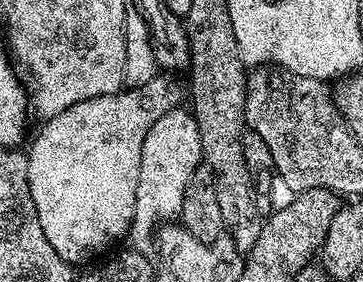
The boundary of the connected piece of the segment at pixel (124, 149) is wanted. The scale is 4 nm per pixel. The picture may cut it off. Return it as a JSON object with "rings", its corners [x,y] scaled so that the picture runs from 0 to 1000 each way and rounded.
{"rings":[[[433,266],[402,305],[380,312],[339,312],[309,337],[275,337],[264,351],[231,351],[231,365],[209,365],[187,379],[187,394],[165,394],[165,408],[135,418],[127,443],[105,472],[105,489],[85,507],[77,525],[77,663],[88,677],[88,720],[99,720],[99,762],[110,762],[110,805],[121,805],[121,833],[132,844],[132,862],[154,876],[154,904],[165,918],[212,933],[212,926],[256,929],[267,897],[289,901],[311,887],[328,865],[325,851],[336,837],[358,826],[358,798],[369,784],[375,748],[375,649],[386,635],[386,535],[397,521],[397,493],[419,450],[419,436],[463,397],[493,383],[507,358],[507,301],[488,287],[479,266]]]}

